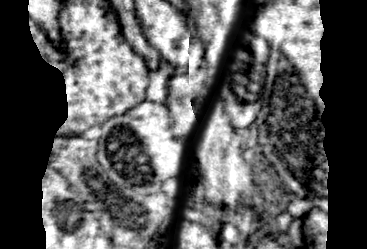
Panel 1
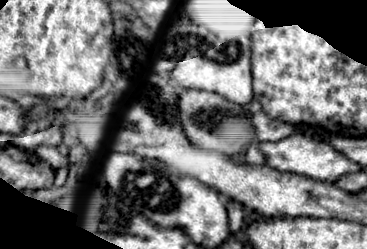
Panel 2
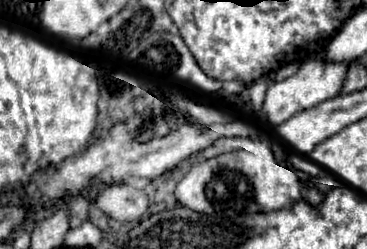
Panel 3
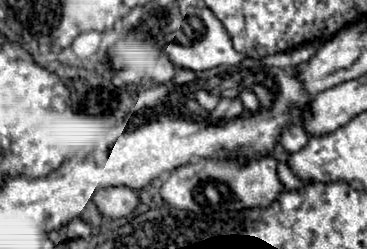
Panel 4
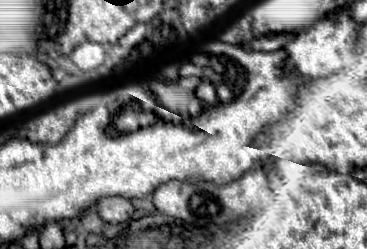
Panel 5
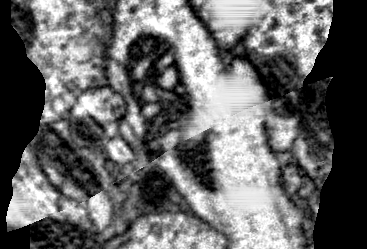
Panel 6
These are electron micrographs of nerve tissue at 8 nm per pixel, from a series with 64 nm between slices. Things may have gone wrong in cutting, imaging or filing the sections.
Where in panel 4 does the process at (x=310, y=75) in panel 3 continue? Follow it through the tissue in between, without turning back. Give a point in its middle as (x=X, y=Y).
(x=354, y=52)

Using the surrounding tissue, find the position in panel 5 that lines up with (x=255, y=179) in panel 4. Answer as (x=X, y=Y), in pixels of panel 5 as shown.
(x=250, y=188)

